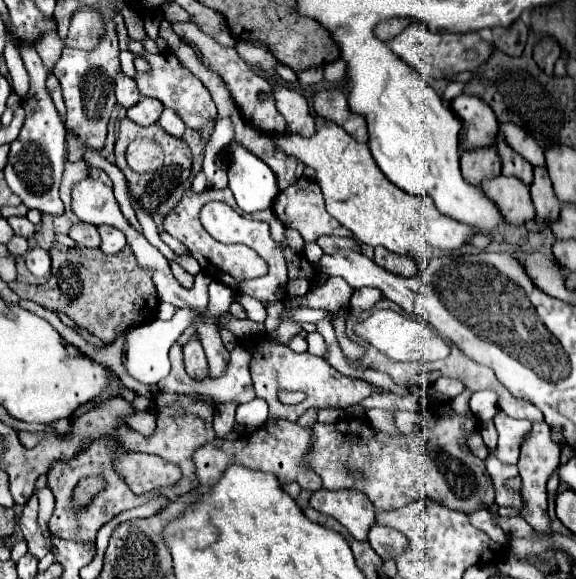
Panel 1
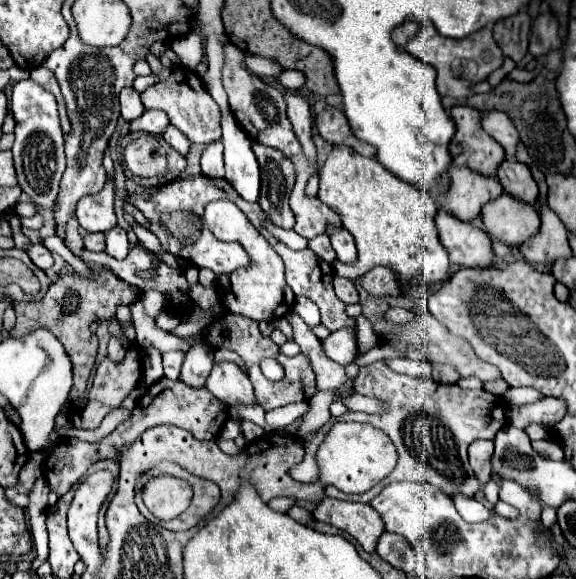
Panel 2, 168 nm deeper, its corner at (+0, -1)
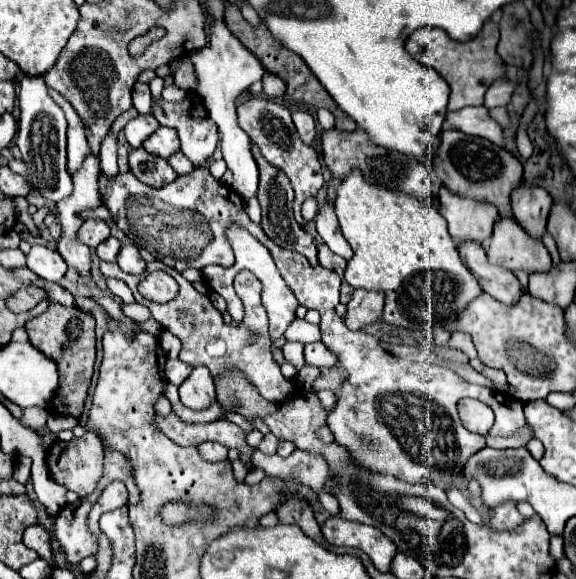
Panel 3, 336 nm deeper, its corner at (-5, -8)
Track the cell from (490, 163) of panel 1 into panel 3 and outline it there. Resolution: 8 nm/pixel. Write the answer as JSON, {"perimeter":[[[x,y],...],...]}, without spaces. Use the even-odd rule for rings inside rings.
{"perimeter":[[[445,186],[437,190],[437,200],[439,214],[447,220],[449,234],[457,244],[467,240],[483,244],[491,238],[493,224],[499,220],[495,206],[475,202],[471,198],[461,198]]]}

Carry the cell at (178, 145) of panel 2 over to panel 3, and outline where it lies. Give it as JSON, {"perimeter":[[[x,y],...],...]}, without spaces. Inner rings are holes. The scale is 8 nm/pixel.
{"perimeter":[[[173,154],[171,158],[169,158],[169,166],[177,172],[177,176],[185,176],[185,174],[191,174],[195,168],[191,166],[191,162],[189,162],[189,158],[185,158],[185,154]]]}

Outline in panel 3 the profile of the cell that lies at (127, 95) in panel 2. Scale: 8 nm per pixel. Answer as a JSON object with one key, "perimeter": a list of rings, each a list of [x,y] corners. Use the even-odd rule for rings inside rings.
{"perimeter":[[[141,114],[135,120],[131,120],[123,128],[123,132],[125,132],[125,138],[127,138],[129,146],[135,150],[135,148],[141,148],[141,144],[145,142],[145,138],[149,138],[157,128],[159,128],[159,122],[151,114],[147,114],[147,116]]]}

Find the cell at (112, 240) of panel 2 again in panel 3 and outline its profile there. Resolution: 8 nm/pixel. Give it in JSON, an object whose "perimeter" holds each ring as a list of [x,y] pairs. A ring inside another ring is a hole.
{"perimeter":[[[125,242],[119,256],[117,256],[117,264],[123,272],[127,274],[133,274],[133,276],[141,276],[145,272],[145,260],[141,258],[139,250],[135,244],[131,242]]]}

